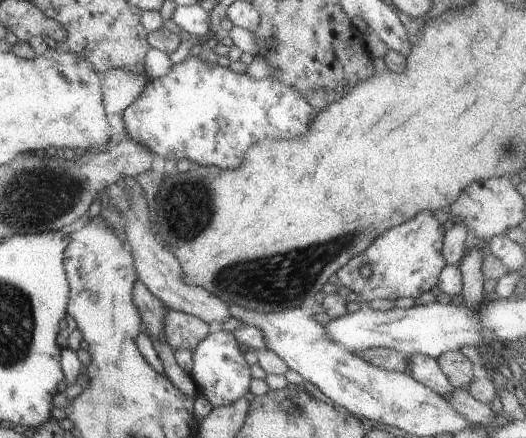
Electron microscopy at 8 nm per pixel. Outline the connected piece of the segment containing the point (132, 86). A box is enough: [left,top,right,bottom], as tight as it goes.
[102,68,148,113]

